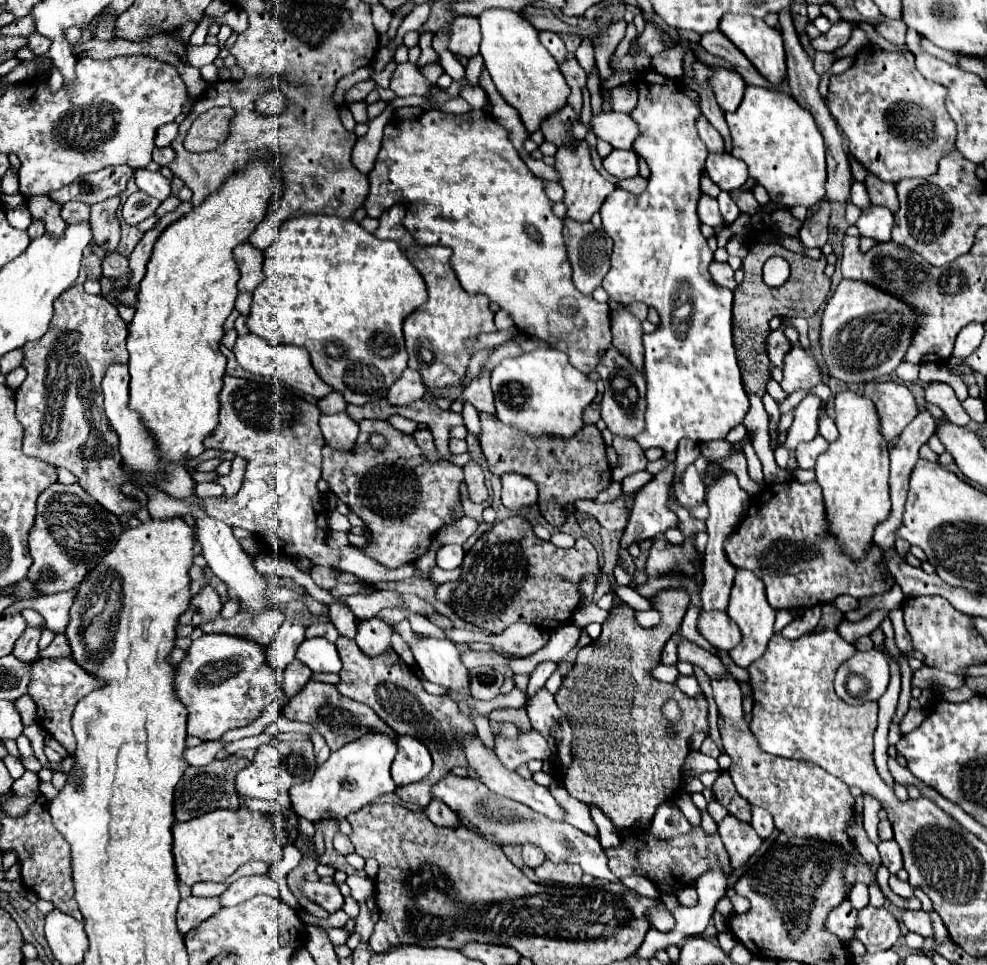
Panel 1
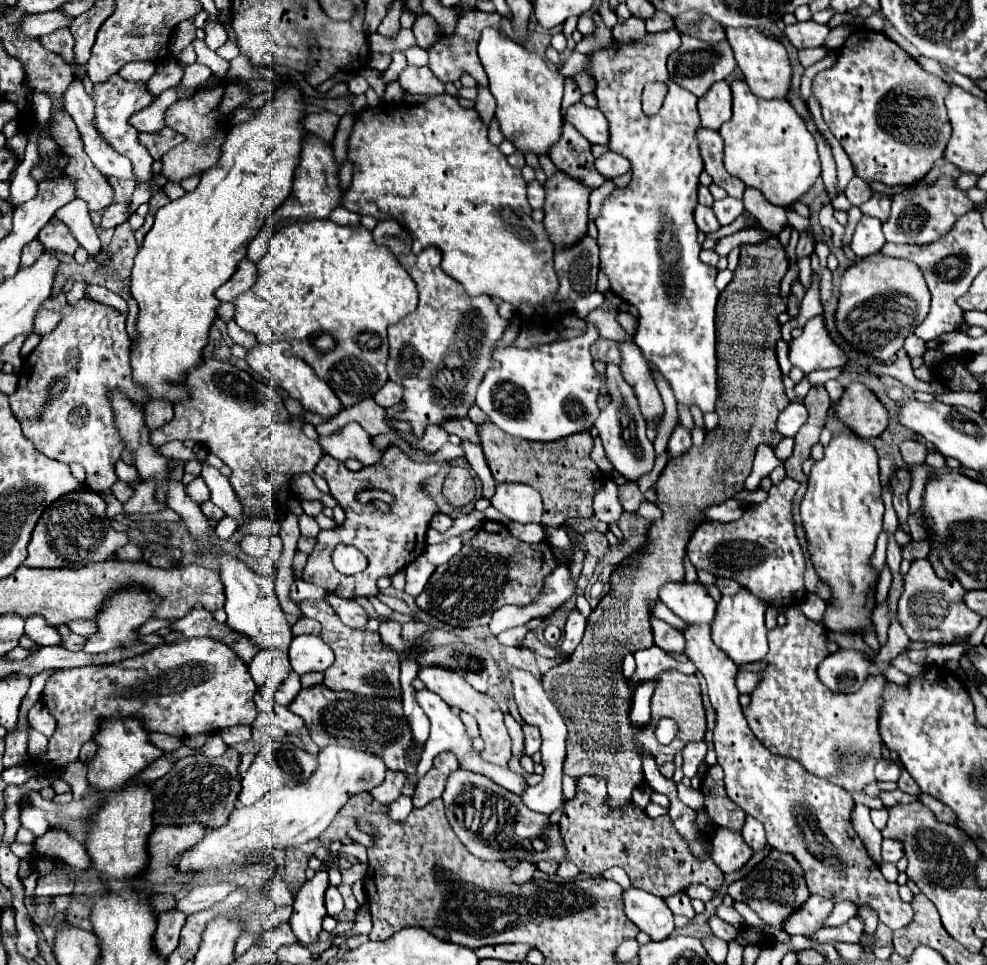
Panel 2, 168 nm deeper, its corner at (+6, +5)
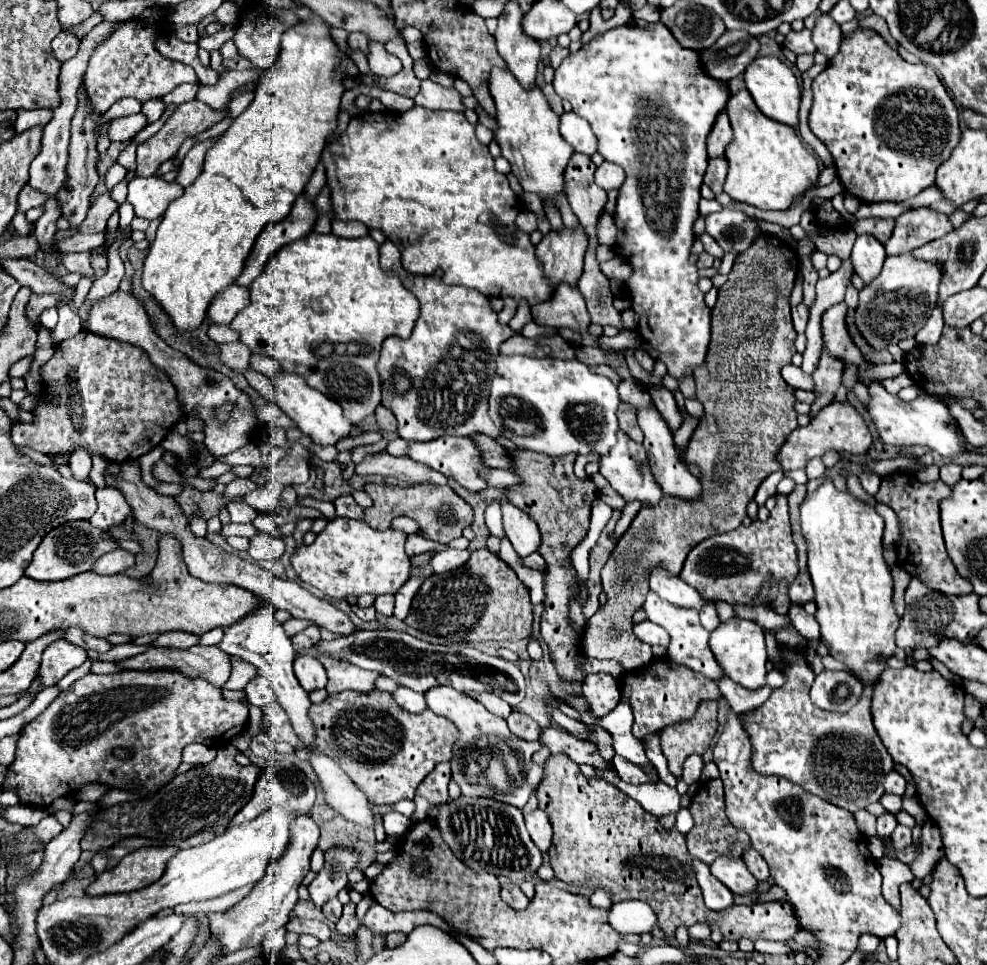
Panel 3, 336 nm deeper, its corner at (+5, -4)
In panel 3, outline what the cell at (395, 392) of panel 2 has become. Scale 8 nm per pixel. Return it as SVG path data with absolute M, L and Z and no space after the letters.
M380 405L376 409L376 419L378 419L378 425L380 425L382 431L388 431L388 433L396 431L396 417L394 417L394 413L388 407Z

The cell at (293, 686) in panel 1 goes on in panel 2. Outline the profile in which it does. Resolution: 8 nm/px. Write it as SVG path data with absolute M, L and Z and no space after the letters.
M291 672L287 676L287 680L279 686L277 694L275 694L275 702L279 702L281 706L289 706L289 702L293 702L293 698L301 692L301 682L299 676L295 672Z

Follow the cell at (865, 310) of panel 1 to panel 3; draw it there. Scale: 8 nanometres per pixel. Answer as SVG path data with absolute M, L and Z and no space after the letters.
M910 253L886 257L882 273L872 279L860 291L860 303L854 311L854 321L862 337L876 351L888 349L888 345L898 345L902 339L914 337L926 323L930 305L938 299L938 279L942 279L942 271L934 267L934 263L922 263Z

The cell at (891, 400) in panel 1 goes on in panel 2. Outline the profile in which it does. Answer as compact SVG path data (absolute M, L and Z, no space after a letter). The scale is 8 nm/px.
M853 382L833 404L835 416L859 438L875 438L887 428L887 410L863 384Z

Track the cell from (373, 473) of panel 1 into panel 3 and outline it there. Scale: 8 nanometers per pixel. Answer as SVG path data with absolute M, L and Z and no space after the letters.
M336 517L328 521L326 529L318 533L312 545L294 551L292 567L304 583L332 599L346 599L346 595L358 597L362 593L396 593L410 579L412 571L410 557L404 549L406 537L404 531L376 531L364 521Z

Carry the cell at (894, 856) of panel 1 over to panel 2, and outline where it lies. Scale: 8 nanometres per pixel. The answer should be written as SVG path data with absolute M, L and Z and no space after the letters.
M883 840L883 860L887 862L899 862L903 858L903 846L897 840Z

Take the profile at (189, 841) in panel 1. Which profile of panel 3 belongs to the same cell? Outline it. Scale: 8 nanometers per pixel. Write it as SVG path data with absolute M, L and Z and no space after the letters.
M140 847L128 853L114 869L104 871L86 889L88 895L130 893L156 883L166 871L166 863L178 853L178 847Z

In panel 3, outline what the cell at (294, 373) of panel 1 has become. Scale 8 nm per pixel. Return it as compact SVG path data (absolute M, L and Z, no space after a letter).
M280 369L276 373L276 377L272 379L272 385L274 385L274 401L278 403L278 407L296 423L296 427L302 433L310 435L316 443L334 445L338 439L348 437L352 423L344 417L342 407L336 401L322 395L318 389L310 387L304 377L296 375L296 373L286 373Z

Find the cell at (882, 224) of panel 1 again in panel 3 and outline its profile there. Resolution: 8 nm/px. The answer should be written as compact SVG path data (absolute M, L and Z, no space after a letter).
M858 235L856 243L854 243L854 249L852 249L850 261L852 261L854 271L862 277L864 283L878 277L878 273L882 271L884 259L886 259L884 245L876 237Z

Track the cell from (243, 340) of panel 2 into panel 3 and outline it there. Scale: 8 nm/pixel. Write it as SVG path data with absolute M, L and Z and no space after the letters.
M254 353L250 357L250 367L256 369L256 371L260 371L266 377L274 377L276 371L278 371L278 365L274 363L274 359L270 359L268 355L258 355L258 353Z

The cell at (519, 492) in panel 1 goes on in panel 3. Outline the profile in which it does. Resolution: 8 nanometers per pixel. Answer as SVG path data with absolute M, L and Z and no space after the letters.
M502 501L502 521L504 533L512 541L518 555L530 555L538 549L540 531L526 511L518 509L508 501Z

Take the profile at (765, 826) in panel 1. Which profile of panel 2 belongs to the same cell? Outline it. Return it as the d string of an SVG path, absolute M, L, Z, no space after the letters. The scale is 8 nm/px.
M747 816L747 822L741 830L741 836L753 852L759 852L765 848L765 830L761 828L761 822L757 822L755 818Z

